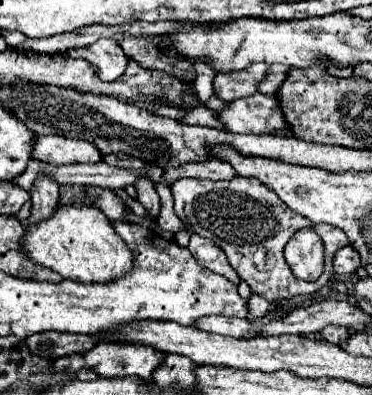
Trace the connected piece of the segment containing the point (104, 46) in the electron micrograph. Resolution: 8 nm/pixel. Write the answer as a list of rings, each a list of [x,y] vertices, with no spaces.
[[[98,39],[90,51],[100,57],[100,79],[104,81],[116,81],[120,75],[124,75],[128,59],[122,53],[118,41],[114,39]]]

